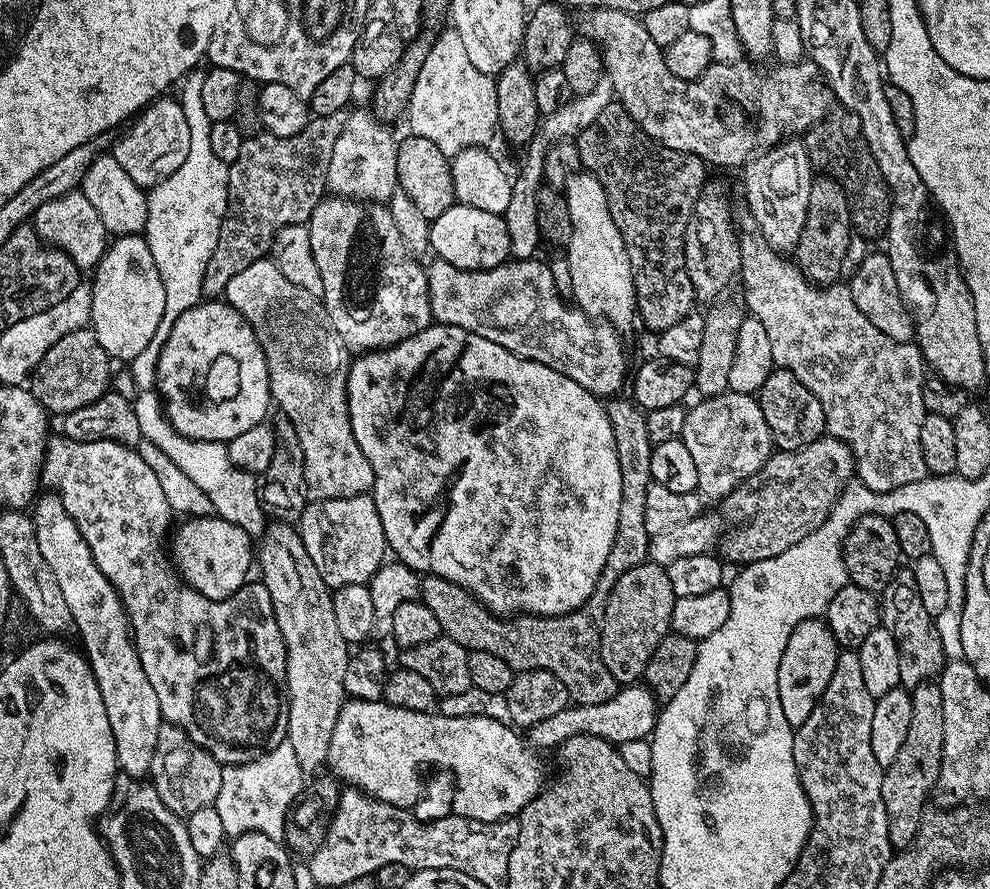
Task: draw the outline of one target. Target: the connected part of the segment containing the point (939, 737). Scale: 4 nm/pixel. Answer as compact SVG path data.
M925 682L911 689L912 709L910 710L910 730L894 762L884 769L882 778L882 802L886 806L888 833L893 849L909 848L918 834L922 814L929 803L928 795L933 795L940 777L942 746L944 745L944 719L942 718L942 690L939 683Z

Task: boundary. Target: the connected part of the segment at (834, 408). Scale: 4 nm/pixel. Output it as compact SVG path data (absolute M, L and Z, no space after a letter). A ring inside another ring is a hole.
M778 252L760 254L760 256L748 254L746 258L741 258L738 280L740 284L744 283L745 301L743 300L743 303L746 305L747 311L751 317L762 322L767 337L770 338L775 367L790 370L790 374L794 374L794 378L798 378L798 382L802 382L802 386L806 386L806 390L813 392L818 398L818 402L822 402L824 427L827 435L838 438L842 442L846 442L846 446L850 446L852 456L856 460L854 472L859 483L865 484L870 490L885 492L886 490L898 490L898 486L907 486L910 482L918 482L923 476L929 475L926 461L922 459L922 442L920 441L922 418L926 415L922 402L926 365L924 355L920 353L920 345L915 342L894 342L894 338L886 338L886 334L882 334L882 330L878 330L878 326L874 326L874 322L870 322L870 318L866 318L866 314L862 314L862 310L858 310L858 306L854 306L852 290L847 283L837 282L831 286L810 284L808 279L801 274L799 266L787 255Z

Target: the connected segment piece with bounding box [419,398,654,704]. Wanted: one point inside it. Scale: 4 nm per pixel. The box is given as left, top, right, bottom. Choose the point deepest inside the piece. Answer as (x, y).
(568, 646)

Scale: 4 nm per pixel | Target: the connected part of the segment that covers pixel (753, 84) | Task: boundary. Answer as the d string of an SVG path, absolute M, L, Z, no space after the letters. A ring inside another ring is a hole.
M609 8L591 9L589 16L592 17L585 22L583 35L598 45L607 79L612 82L615 99L623 104L634 122L638 122L638 126L650 139L670 150L694 154L702 158L705 165L743 169L753 155L752 147L755 144L757 149L767 150L773 144L780 143L785 134L803 134L833 107L832 87L821 74L820 67L807 58L799 64L777 63L777 68L765 76L758 69L751 68L756 67L751 63L716 62L696 80L683 80L670 72L658 42L654 42L654 38L646 34L643 19L637 18L631 12Z

